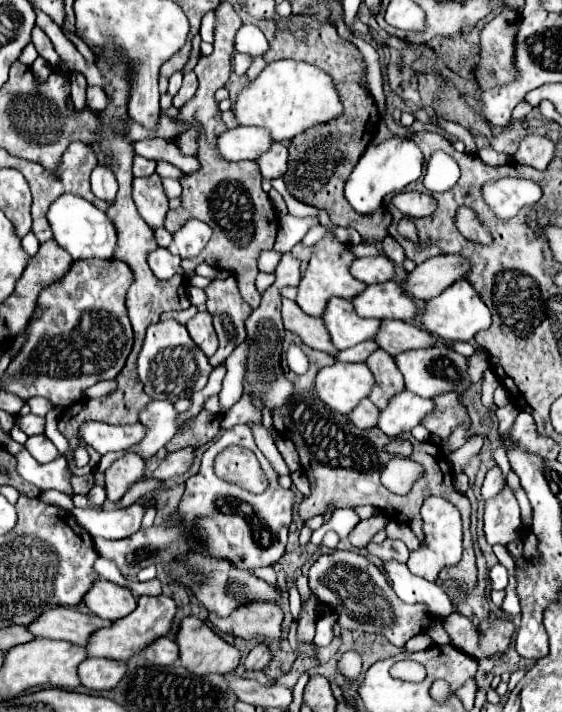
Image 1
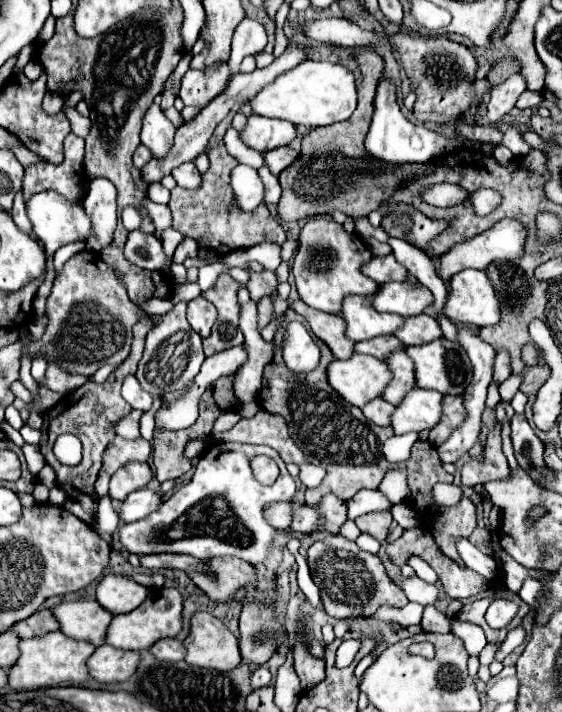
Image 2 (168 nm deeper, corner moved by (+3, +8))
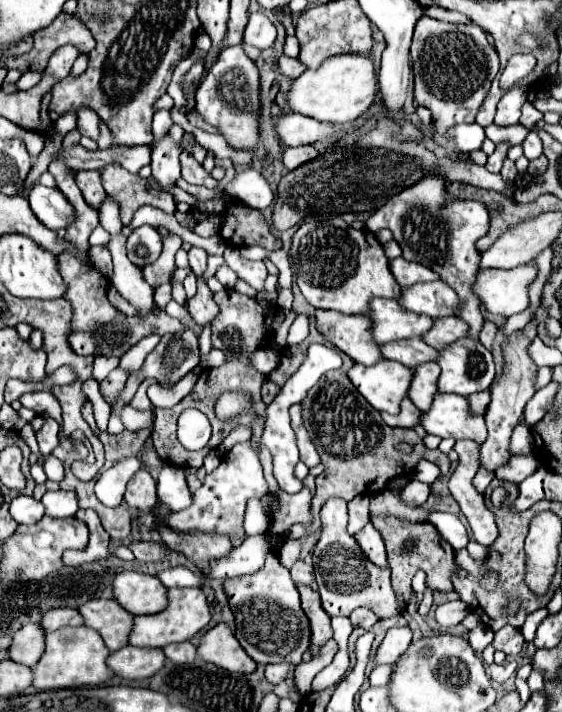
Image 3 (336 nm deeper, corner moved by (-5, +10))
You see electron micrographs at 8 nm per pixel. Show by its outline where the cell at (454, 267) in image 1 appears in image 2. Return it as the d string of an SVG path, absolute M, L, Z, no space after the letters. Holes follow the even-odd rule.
M501 220L495 226L491 226L489 230L485 230L483 234L467 240L467 242L459 242L455 244L451 250L447 250L443 256L439 256L439 270L437 274L443 280L449 280L453 274L467 270L467 268L475 268L475 270L485 270L487 264L491 264L493 260L515 260L523 254L523 244L525 244L525 236L527 230L517 222L517 220Z

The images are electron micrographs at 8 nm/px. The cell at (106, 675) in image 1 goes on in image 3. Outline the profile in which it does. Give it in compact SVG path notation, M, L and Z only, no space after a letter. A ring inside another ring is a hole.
M125 646L107 658L107 666L121 678L145 680L165 664L165 654L159 648Z

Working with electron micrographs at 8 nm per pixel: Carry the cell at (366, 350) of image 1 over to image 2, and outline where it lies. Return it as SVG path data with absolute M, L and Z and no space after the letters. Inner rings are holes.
M377 336L377 338L371 338L371 340L355 342L355 352L371 354L379 360L385 360L395 350L405 350L405 346L399 344L399 340L395 336Z

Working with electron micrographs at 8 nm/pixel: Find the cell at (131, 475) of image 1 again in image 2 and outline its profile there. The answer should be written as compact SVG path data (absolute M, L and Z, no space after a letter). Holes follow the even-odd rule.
M129 462L123 468L119 468L109 482L109 496L113 500L125 500L127 494L147 486L147 482L153 478L151 468L145 462Z

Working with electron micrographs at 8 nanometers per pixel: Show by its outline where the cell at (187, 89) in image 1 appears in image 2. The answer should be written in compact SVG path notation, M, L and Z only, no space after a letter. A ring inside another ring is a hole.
M223 64L223 68L215 68L215 72L199 72L199 70L187 70L187 74L181 80L179 98L185 106L207 106L215 94L219 94L229 80L229 66Z

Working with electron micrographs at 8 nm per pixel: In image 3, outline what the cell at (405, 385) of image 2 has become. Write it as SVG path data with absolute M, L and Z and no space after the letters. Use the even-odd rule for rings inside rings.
M425 362L423 366L413 368L413 384L409 390L409 398L419 406L419 410L427 412L431 408L433 396L437 394L437 378L441 374L437 362Z

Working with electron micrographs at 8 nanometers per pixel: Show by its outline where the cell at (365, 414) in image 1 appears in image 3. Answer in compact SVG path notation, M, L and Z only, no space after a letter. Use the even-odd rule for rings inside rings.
M405 398L401 402L401 412L397 416L391 416L391 414L381 414L385 424L387 426L399 426L399 428L415 428L421 420L421 410L409 400Z

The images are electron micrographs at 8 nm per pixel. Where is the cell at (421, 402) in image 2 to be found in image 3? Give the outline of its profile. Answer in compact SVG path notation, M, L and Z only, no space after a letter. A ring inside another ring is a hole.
M435 394L433 406L423 414L421 424L429 434L441 438L469 438L477 444L483 444L487 438L483 416L473 416L467 398L455 394Z

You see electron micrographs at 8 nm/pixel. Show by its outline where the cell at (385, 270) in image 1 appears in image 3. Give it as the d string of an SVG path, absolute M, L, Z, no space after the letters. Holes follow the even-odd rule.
M395 258L391 260L391 272L397 278L397 282L401 284L401 288L413 286L417 282L433 282L439 280L439 274L435 274L431 268L417 264L417 262L407 262L405 258Z

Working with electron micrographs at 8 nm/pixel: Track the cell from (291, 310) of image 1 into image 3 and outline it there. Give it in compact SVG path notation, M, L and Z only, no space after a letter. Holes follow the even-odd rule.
M317 310L315 318L317 330L323 334L323 338L345 352L351 360L373 366L383 358L379 344L373 340L371 334L369 316L345 316L339 312Z

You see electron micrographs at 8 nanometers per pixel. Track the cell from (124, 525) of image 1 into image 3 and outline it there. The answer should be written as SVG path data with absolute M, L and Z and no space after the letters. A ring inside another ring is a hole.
M165 464L157 478L159 478L157 496L163 506L167 506L171 512L177 512L177 510L191 506L193 496L189 492L189 486L185 480L185 468Z

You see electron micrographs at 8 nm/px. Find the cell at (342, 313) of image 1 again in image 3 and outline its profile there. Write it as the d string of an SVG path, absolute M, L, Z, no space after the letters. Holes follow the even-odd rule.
M389 298L371 300L371 320L373 320L371 328L373 338L379 344L407 338L423 338L425 332L429 332L435 322L433 318L403 310L403 306L399 306L397 300Z

